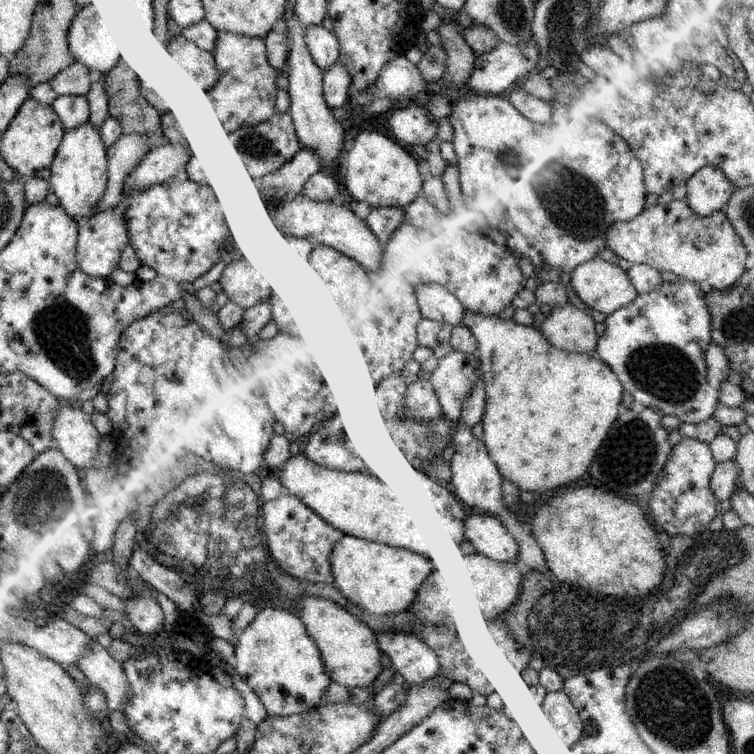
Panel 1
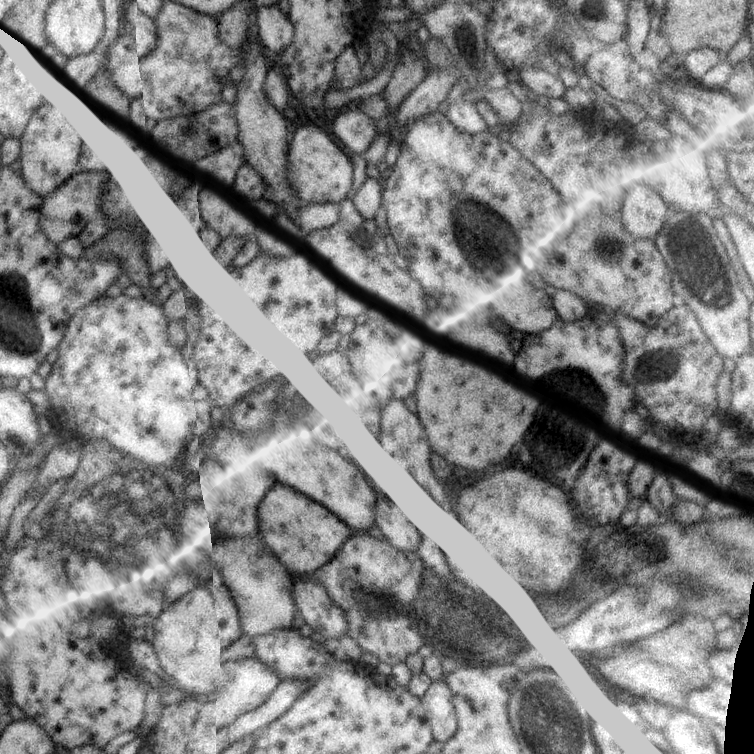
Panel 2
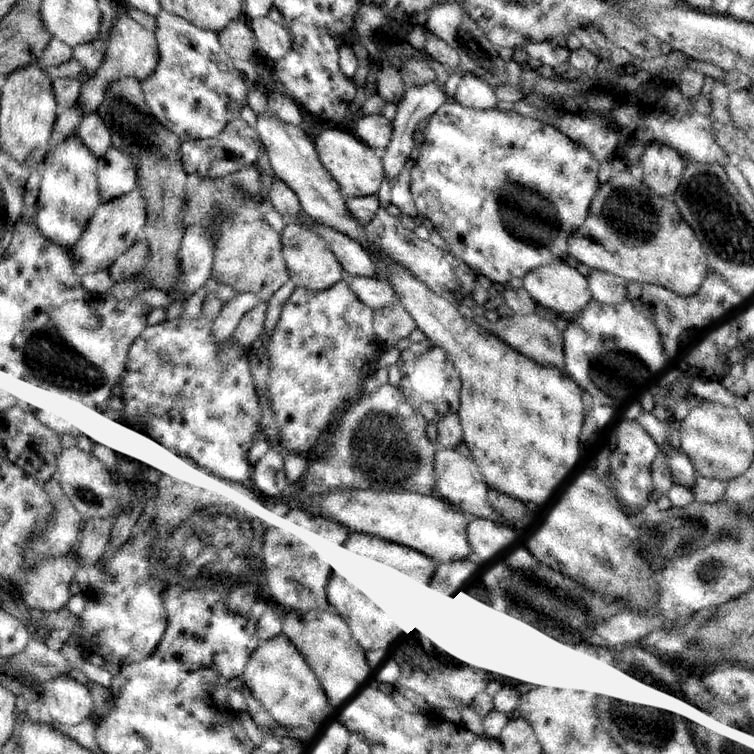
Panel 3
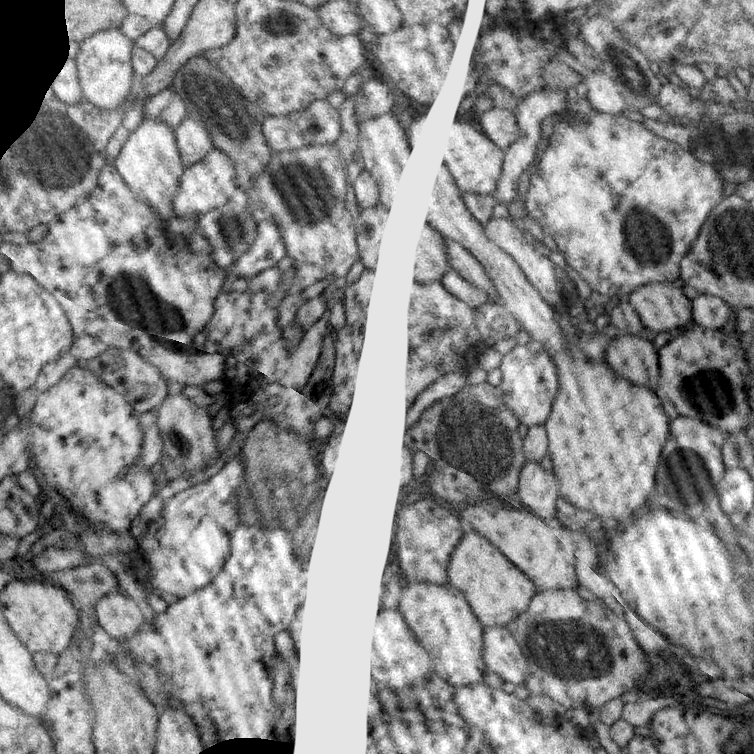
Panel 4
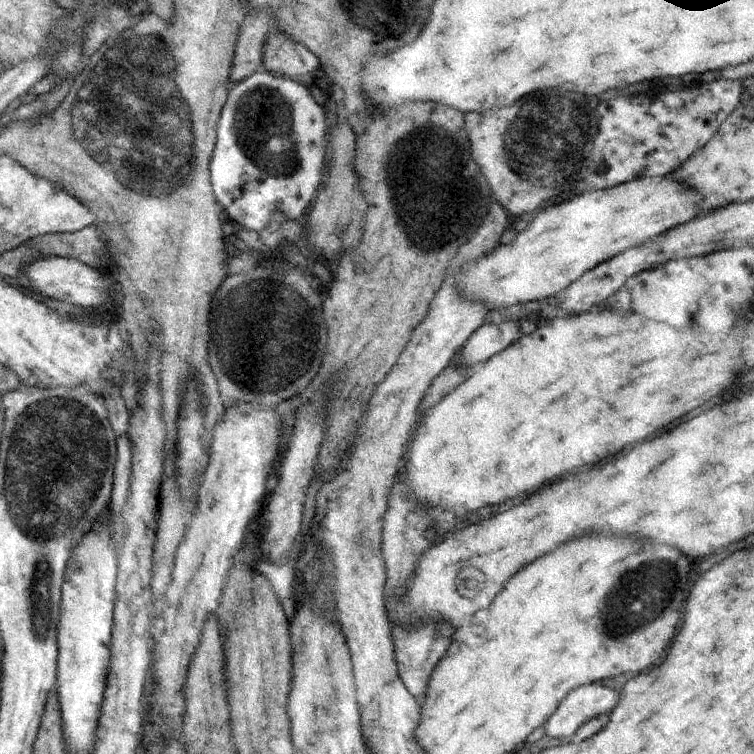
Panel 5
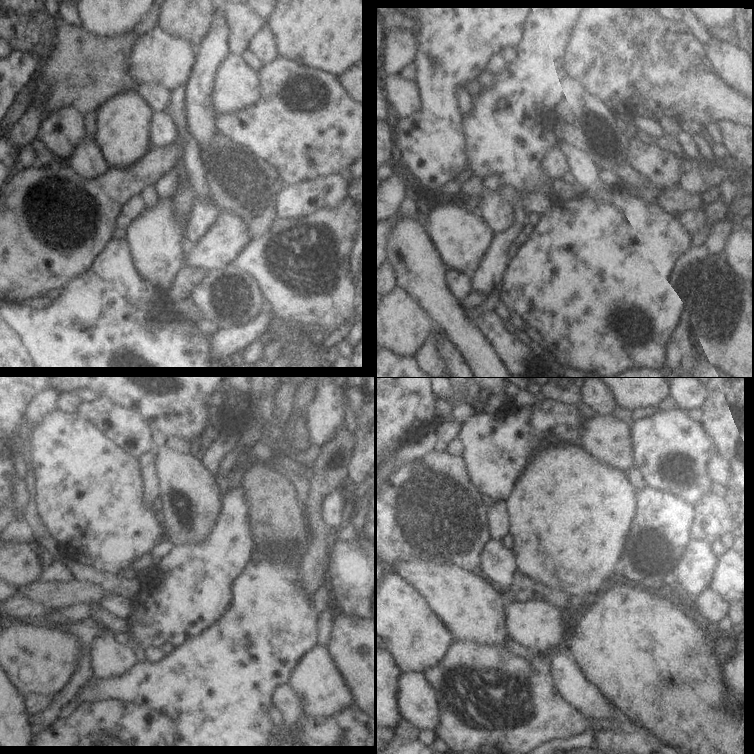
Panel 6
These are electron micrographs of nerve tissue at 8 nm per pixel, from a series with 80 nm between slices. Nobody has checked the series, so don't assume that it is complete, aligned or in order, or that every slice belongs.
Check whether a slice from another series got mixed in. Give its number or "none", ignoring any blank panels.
5

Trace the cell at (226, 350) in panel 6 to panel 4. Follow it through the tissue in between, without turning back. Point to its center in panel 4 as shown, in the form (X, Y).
(269, 250)

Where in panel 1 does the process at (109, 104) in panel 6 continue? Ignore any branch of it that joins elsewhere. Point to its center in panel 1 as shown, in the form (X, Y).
(32, 139)

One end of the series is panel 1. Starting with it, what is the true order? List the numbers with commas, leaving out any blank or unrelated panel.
1, 2, 3, 4, 6

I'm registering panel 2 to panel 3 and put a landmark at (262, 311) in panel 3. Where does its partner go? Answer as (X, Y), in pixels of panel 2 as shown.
(230, 255)

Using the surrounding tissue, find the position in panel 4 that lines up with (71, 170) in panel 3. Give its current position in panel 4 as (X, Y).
(151, 129)

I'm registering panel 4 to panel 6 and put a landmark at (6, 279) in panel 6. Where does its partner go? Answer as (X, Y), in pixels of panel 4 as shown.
(4, 216)

